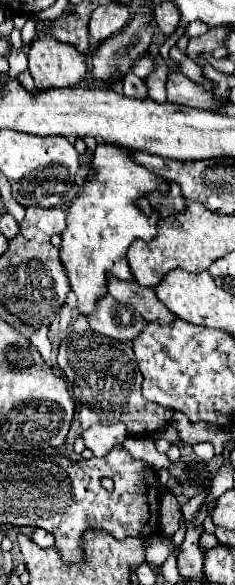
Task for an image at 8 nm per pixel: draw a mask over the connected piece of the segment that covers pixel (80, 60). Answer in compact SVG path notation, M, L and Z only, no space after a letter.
M39 20L37 36L31 42L29 72L35 80L35 88L51 88L51 86L75 86L85 74L85 58L71 44L59 42L51 34L51 20Z

